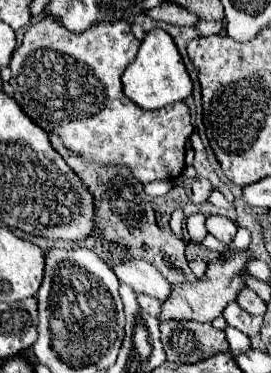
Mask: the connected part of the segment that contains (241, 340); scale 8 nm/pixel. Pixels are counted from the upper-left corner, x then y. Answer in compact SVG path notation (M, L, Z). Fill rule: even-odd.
M226 326L224 332L226 332L226 338L228 338L228 342L230 342L230 352L232 352L232 356L234 356L234 352L242 352L242 350L246 350L246 348L250 346L248 336L242 334L240 330L236 330L236 328L232 328L232 326Z

